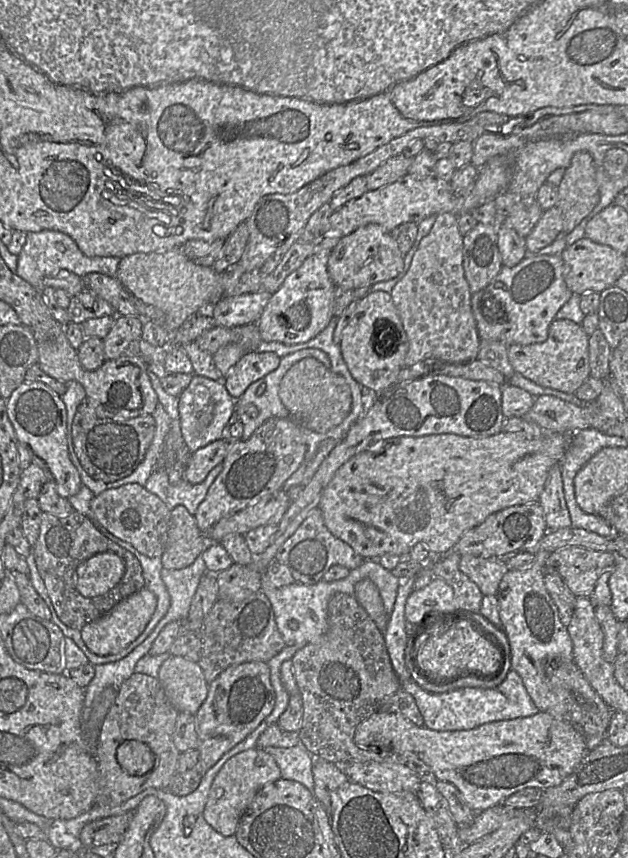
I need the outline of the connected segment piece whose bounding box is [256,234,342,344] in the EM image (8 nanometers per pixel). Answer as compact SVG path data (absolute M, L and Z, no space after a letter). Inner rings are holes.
M328 234L318 242L314 254L292 272L281 287L271 294L256 325L262 341L299 344L318 335L333 317L333 296L335 285L332 282L327 262L329 253L342 237Z

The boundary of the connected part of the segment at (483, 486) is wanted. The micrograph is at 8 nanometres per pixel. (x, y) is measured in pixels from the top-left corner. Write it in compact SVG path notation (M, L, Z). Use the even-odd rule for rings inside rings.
M504 432L483 437L460 436L452 433L425 436L400 436L386 439L378 445L370 446L345 462L333 475L324 489L319 502L323 520L336 537L347 543L365 559L376 559L384 554L408 556L411 548L418 542L424 543L432 555L442 555L453 549L461 536L469 529L481 524L489 515L510 506L538 503L550 469L560 464L573 433L545 432L541 437L527 437L522 433Z

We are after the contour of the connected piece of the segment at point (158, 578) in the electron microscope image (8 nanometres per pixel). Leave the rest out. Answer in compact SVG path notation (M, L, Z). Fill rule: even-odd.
M136 551L135 557L139 560L143 570L145 588L152 591L157 597L157 608L149 622L149 628L152 631L166 615L170 607L170 595L162 580L163 566L161 557L147 557L138 551Z

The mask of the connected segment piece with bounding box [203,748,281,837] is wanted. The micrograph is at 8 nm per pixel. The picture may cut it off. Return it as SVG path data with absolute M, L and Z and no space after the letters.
M252 748L231 757L216 775L203 811L203 817L223 836L234 835L238 824L257 792L266 784L281 779L274 758L264 749Z

